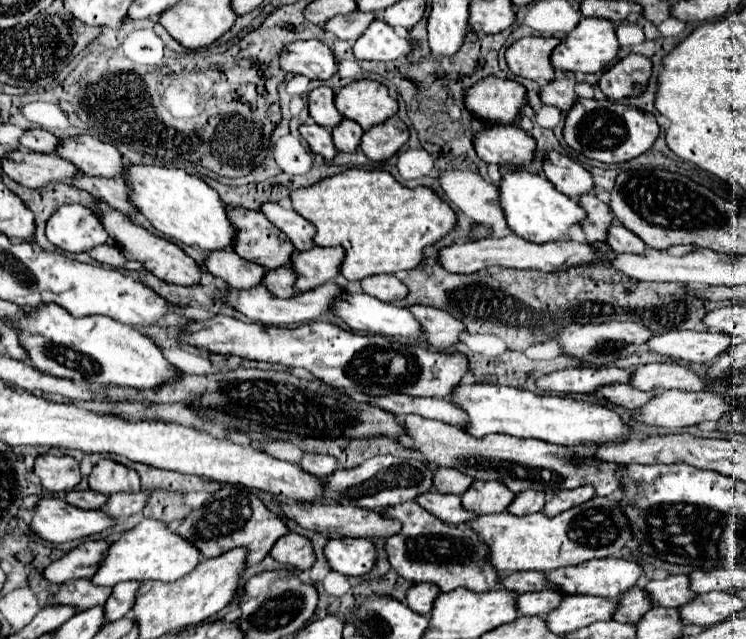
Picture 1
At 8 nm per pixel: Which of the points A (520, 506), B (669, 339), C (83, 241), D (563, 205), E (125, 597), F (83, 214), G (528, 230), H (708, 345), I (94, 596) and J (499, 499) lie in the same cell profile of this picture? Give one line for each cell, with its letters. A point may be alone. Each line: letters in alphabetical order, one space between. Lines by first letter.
A
B H
C F
D G
E
I
J

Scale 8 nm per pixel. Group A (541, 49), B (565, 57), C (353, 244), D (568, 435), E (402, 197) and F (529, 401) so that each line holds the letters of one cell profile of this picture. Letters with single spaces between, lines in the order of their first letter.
A
B
C E
D F

